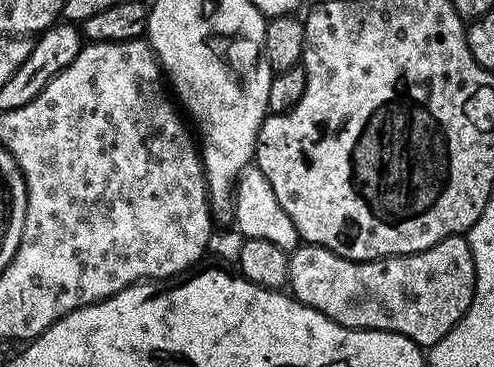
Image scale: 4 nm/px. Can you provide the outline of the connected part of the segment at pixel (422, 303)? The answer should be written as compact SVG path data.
M450 235L441 240L437 245L433 245L429 249L418 251L412 255L392 255L389 259L371 259L368 263L355 263L353 260L341 257L329 249L310 245L296 247L294 251L290 252L290 256L287 287L290 294L298 299L299 302L304 303L306 307L317 309L322 315L332 319L334 323L340 323L342 327L351 327L354 331L392 331L398 335L409 337L424 349L434 347L437 341L441 341L441 337L445 337L463 320L463 314L467 312L475 296L475 262L473 261L471 245L463 235Z

